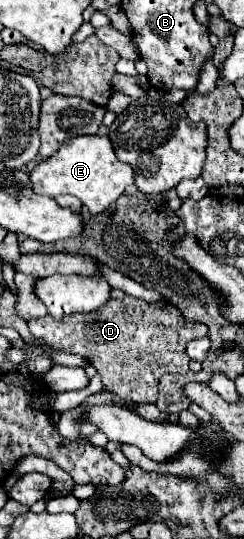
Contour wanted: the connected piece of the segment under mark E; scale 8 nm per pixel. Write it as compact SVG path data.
M74 136L68 138L54 156L36 164L36 168L30 172L30 182L36 194L50 198L72 194L90 210L92 216L98 216L112 202L116 202L130 184L134 184L134 172L128 164L116 158L106 136Z

